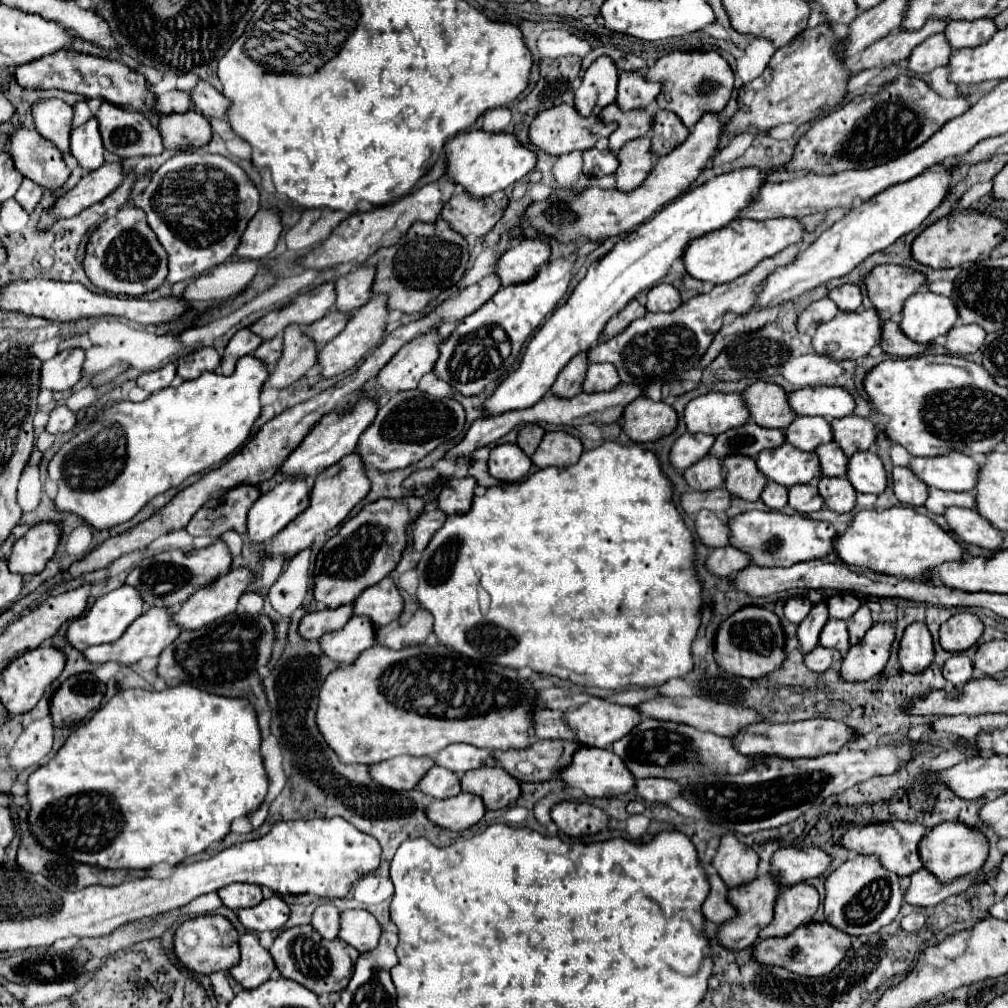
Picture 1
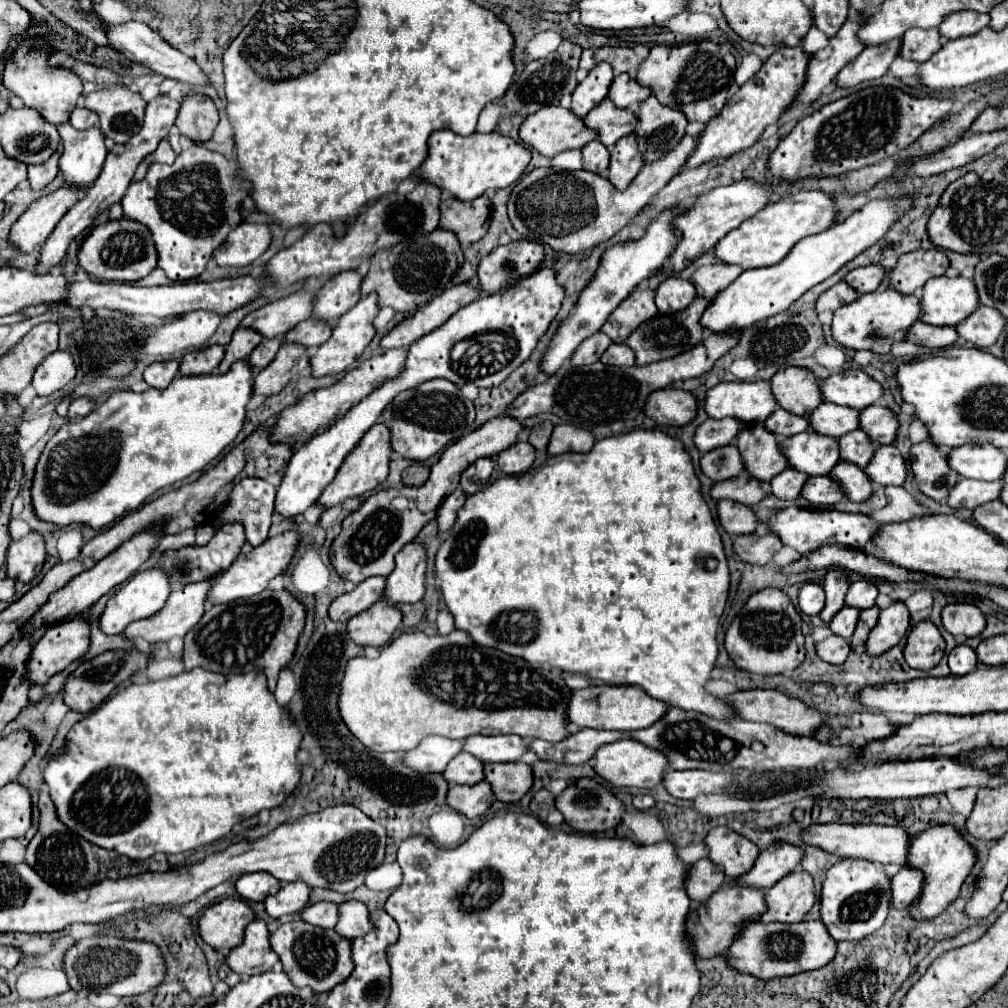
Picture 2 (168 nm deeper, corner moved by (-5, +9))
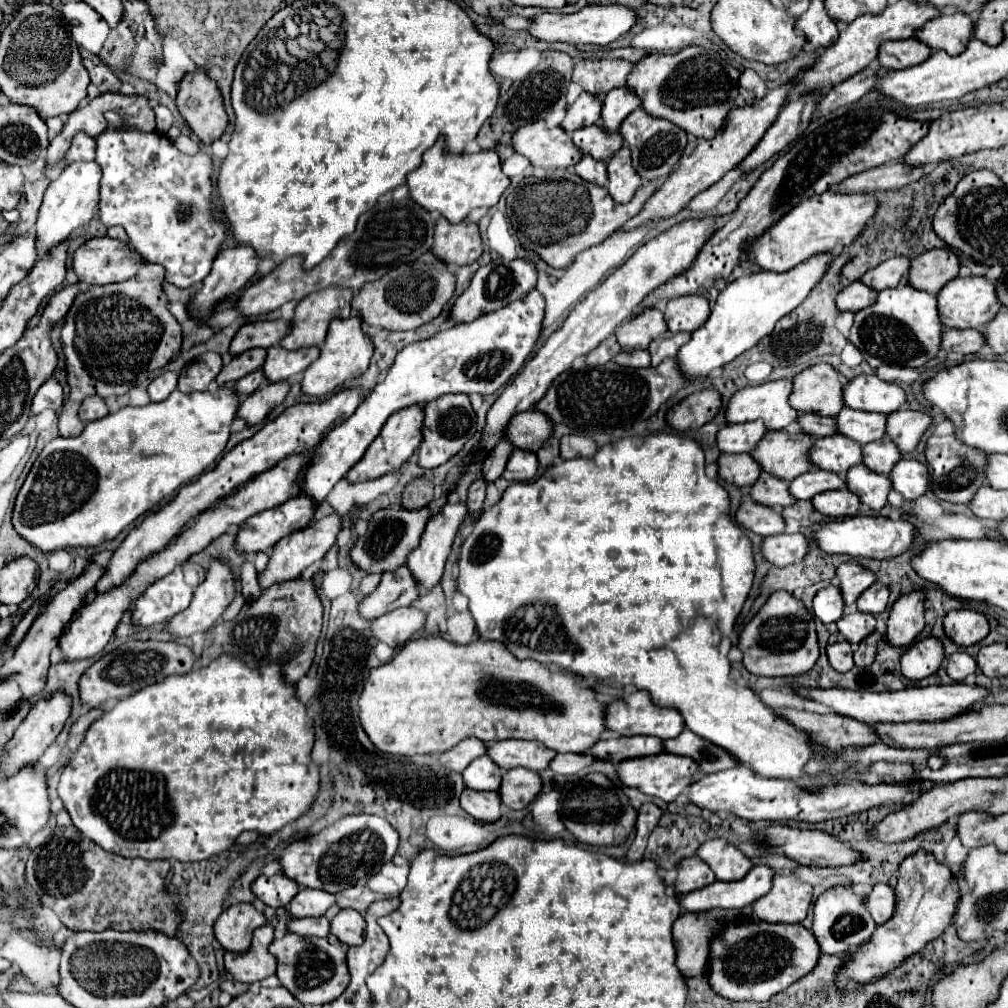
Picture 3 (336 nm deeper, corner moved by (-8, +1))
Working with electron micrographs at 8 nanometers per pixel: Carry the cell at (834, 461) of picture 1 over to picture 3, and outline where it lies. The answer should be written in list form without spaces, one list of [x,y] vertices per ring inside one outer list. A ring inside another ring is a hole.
[[[889,437],[863,445],[863,465],[875,473],[889,475],[901,459],[903,459],[901,451]]]

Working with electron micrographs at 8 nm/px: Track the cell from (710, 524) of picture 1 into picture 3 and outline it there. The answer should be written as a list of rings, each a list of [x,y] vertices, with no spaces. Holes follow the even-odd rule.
[[[749,497],[743,499],[739,511],[737,511],[737,521],[747,529],[757,535],[769,537],[769,535],[779,535],[785,531],[785,519],[781,513],[777,513],[771,507],[759,505],[751,501]]]

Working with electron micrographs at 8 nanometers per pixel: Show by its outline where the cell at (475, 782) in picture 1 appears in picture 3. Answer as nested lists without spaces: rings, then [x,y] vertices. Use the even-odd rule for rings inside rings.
[[[511,769],[501,783],[501,801],[509,809],[525,809],[541,791],[541,777],[529,769]]]

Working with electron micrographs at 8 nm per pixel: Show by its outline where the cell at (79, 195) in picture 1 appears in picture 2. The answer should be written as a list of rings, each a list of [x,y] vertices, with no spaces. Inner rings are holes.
[[[66,185],[50,195],[40,197],[12,225],[10,241],[26,253],[38,249],[46,241],[46,237],[54,231],[58,221],[68,213],[68,209],[78,199],[82,199],[86,191],[88,189],[78,189],[78,187],[74,189],[74,185]]]

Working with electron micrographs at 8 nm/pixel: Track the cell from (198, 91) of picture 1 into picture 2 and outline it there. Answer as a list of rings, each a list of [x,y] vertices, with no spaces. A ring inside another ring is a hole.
[[[90,7],[88,13],[92,13],[106,29],[106,37],[108,37],[108,43],[112,49],[120,51],[122,55],[126,55],[130,61],[134,63],[140,63],[148,69],[152,69],[154,73],[160,73],[164,77],[170,77],[170,79],[178,79],[178,81],[184,81],[184,83],[190,83],[190,85],[206,85],[210,83],[210,79],[206,77],[206,73],[196,65],[196,61],[192,61],[190,57],[186,57],[184,53],[180,53],[178,49],[170,47],[162,37],[158,37],[158,33],[154,33],[148,25],[144,23],[138,23],[138,21],[126,21],[126,23],[106,23],[104,19],[98,17],[96,9]]]

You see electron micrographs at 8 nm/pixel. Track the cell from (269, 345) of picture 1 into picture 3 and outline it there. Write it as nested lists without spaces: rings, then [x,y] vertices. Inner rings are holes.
[[[255,371],[255,373],[245,375],[241,381],[237,381],[233,389],[235,389],[235,393],[237,393],[239,397],[247,397],[247,395],[251,395],[253,391],[257,391],[257,389],[263,385],[263,381],[265,381],[263,371]]]

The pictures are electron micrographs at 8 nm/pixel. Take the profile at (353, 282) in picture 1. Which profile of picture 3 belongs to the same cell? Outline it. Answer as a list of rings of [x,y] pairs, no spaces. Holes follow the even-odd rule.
[[[329,287],[329,289],[321,289],[317,293],[311,293],[309,297],[305,297],[305,301],[297,303],[295,307],[295,315],[291,319],[291,325],[289,325],[289,333],[281,339],[281,347],[283,349],[303,349],[303,347],[319,347],[323,341],[325,341],[325,335],[327,335],[327,329],[329,329],[329,323],[335,319],[335,317],[341,317],[341,319],[347,319],[351,315],[351,289],[337,289],[337,287]]]

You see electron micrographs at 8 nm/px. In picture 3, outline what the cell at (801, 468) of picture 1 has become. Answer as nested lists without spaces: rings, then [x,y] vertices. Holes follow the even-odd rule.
[[[835,433],[831,437],[815,439],[815,445],[811,449],[811,463],[825,471],[845,475],[851,467],[861,463],[861,449],[863,447],[857,441],[843,437],[841,433]]]

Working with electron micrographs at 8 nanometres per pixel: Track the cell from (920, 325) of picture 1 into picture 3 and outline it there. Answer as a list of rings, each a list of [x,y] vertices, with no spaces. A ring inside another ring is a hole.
[[[955,277],[949,281],[937,295],[939,299],[939,315],[945,327],[955,327],[955,329],[983,329],[1001,309],[1001,301],[995,291],[995,281],[989,281],[985,277]]]

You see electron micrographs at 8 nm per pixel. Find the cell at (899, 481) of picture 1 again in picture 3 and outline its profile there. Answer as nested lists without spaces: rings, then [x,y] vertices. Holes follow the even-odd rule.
[[[953,433],[943,435],[943,437],[929,437],[927,439],[927,449],[925,449],[927,461],[931,465],[931,487],[935,495],[943,501],[951,503],[969,503],[977,489],[987,483],[985,469],[987,469],[987,453],[979,451],[975,447],[967,447],[961,443]]]

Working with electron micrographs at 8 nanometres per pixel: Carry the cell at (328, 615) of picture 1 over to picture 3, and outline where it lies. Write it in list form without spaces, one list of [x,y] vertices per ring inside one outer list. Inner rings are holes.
[[[401,565],[391,573],[383,573],[379,587],[361,601],[359,613],[365,619],[377,619],[399,607],[409,607],[419,595],[421,589],[417,579],[411,575],[407,565]]]

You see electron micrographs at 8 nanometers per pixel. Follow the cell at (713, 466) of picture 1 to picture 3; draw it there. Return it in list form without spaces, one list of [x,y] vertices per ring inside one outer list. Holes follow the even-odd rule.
[[[723,453],[717,463],[719,463],[719,479],[733,483],[737,487],[753,485],[761,475],[761,467],[747,453],[743,453],[743,455],[741,453],[739,455]]]

